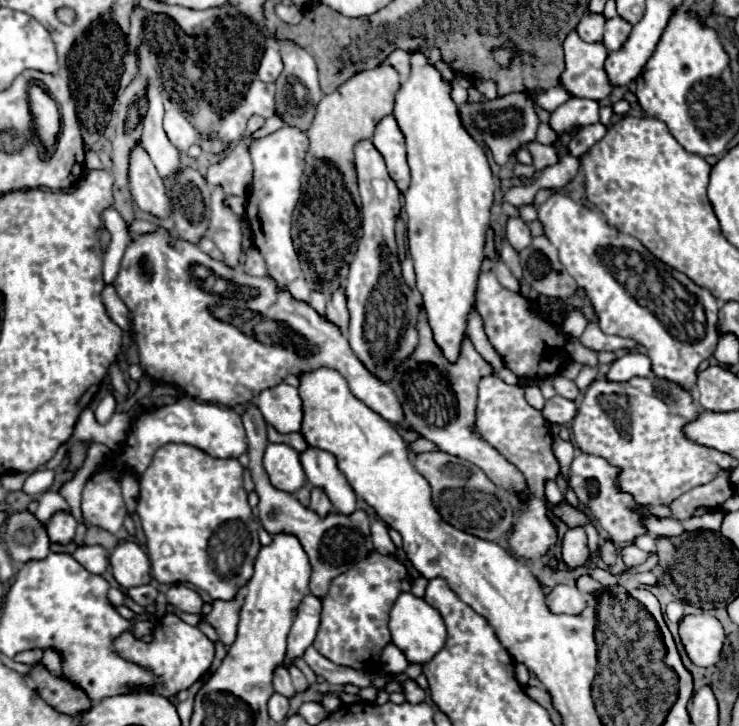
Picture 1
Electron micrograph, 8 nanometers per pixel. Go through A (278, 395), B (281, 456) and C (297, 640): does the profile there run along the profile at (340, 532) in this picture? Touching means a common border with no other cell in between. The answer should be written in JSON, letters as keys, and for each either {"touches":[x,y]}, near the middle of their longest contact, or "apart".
{"A":{"touches":[260,412]},"B":{"touches":[269,478]},"C":{"touches":[315,595]}}

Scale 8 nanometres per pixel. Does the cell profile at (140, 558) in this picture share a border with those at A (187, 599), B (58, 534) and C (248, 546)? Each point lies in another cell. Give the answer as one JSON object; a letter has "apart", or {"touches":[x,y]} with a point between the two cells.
{"A":"apart","B":"apart","C":{"touches":[149,563]}}

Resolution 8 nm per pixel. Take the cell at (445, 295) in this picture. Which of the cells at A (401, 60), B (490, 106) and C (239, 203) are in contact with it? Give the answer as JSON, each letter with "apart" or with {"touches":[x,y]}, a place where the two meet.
{"A":{"touches":[410,67]},"B":{"touches":[471,135]},"C":"apart"}

